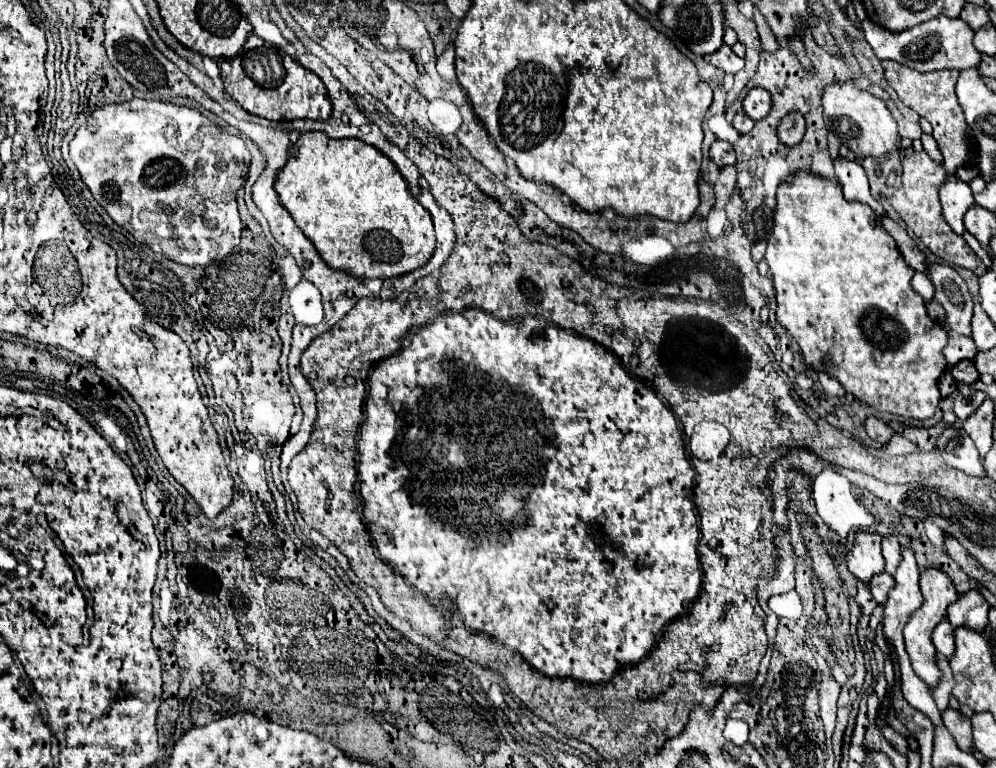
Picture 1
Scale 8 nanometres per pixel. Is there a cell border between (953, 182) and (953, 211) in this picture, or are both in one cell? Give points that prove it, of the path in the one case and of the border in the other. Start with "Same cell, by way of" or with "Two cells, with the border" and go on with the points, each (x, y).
Same cell, by way of (958, 208)

